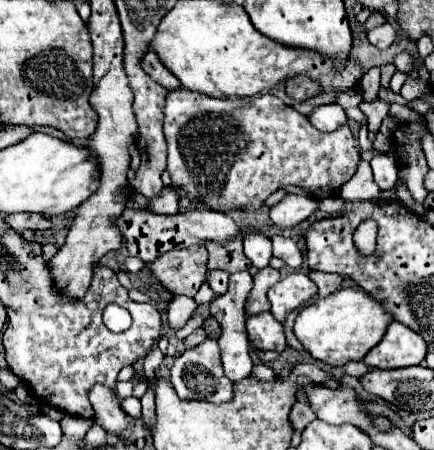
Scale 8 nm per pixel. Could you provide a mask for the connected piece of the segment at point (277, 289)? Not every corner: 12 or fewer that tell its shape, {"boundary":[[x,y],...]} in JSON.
{"boundary":[[292,273],[268,291],[270,311],[284,323],[316,295],[316,285]]}

